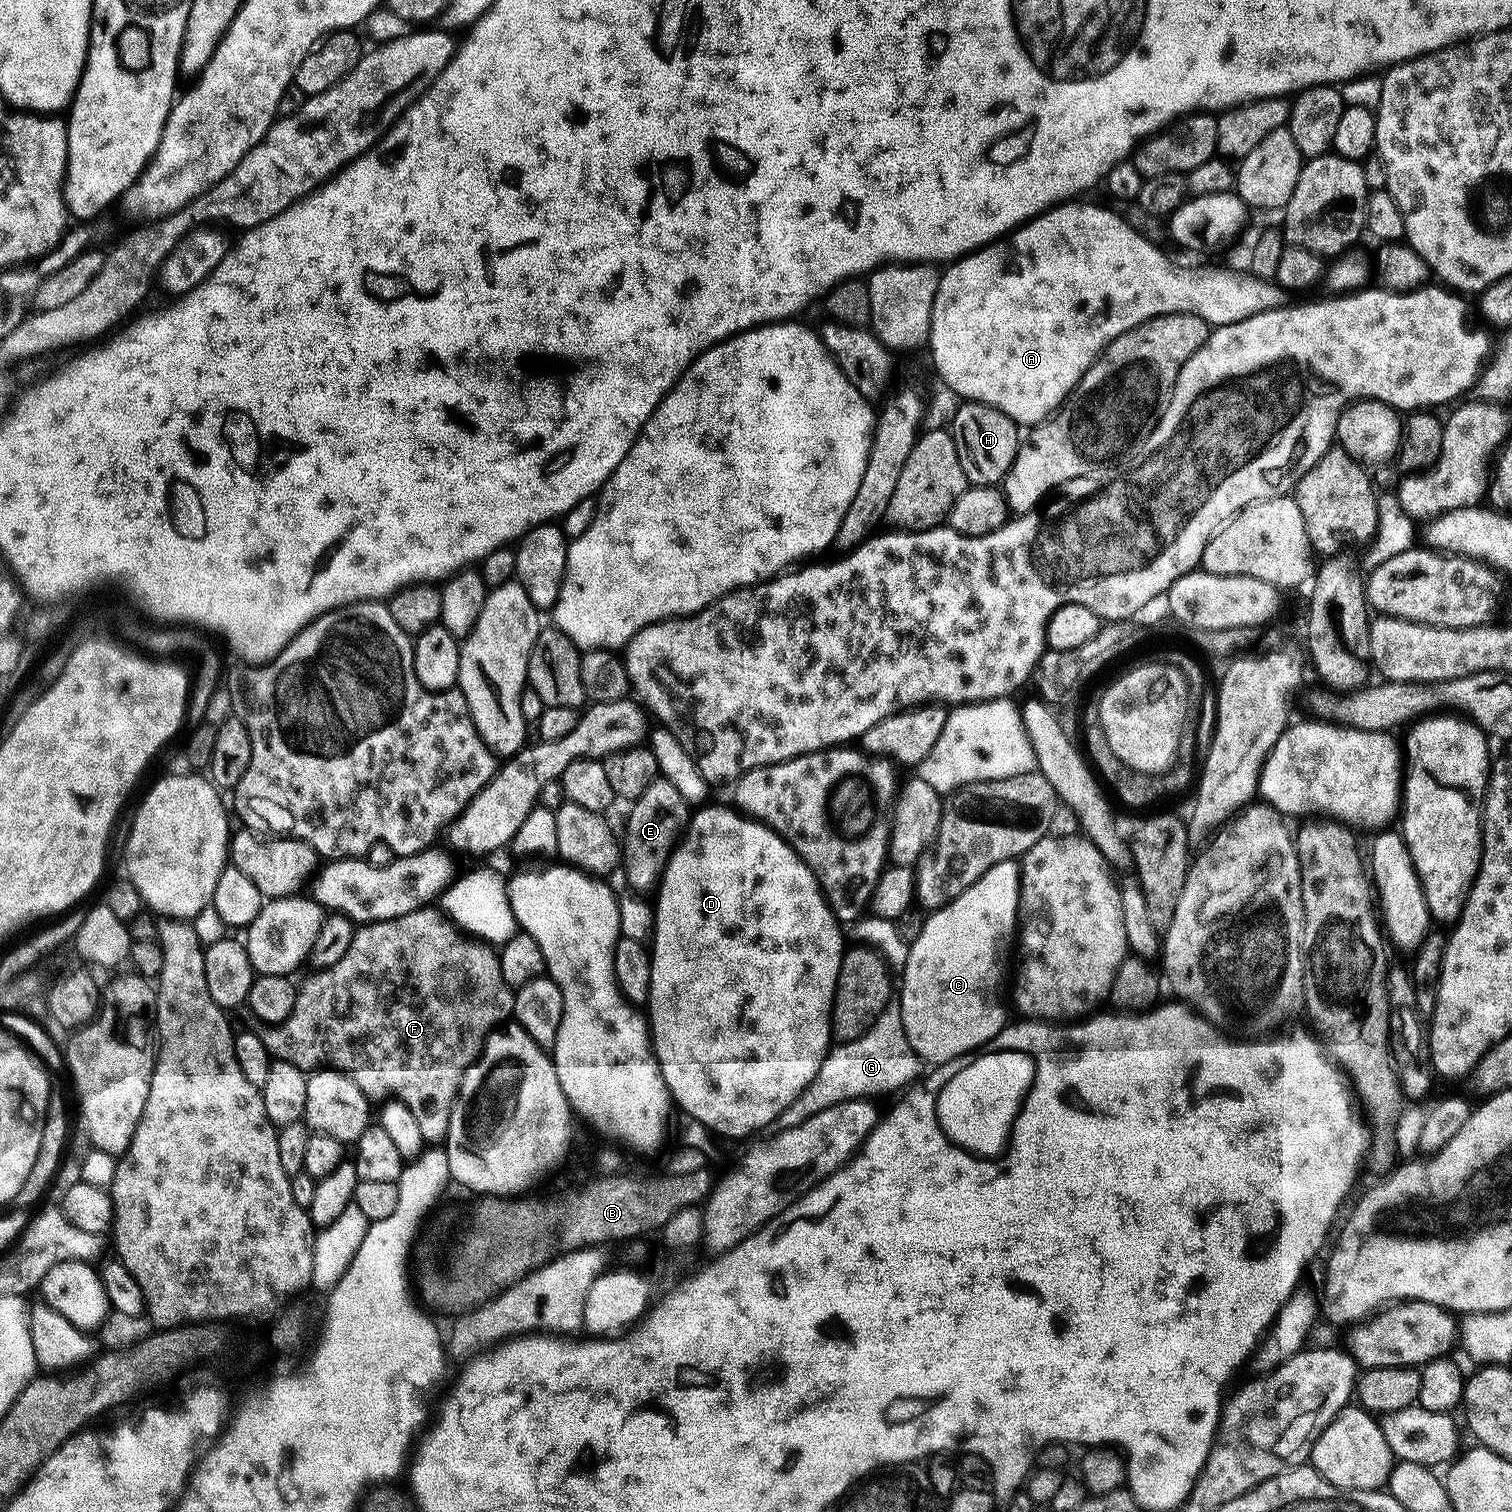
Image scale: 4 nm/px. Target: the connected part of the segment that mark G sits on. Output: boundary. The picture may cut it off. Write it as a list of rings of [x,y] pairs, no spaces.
[[[899,1003],[887,1004],[880,1017],[870,1026],[870,1030],[866,1030],[866,1034],[854,1038],[848,1044],[837,1043],[829,1051],[818,1074],[814,1074],[810,1086],[802,1090],[804,1117],[810,1118],[847,1100],[877,1098],[876,1096],[884,1096],[887,1092],[896,1092],[899,1088],[907,1089],[915,1081],[912,1079],[921,1075],[920,1067],[920,1056],[914,1046],[910,1046],[906,1030],[902,1026]]]

